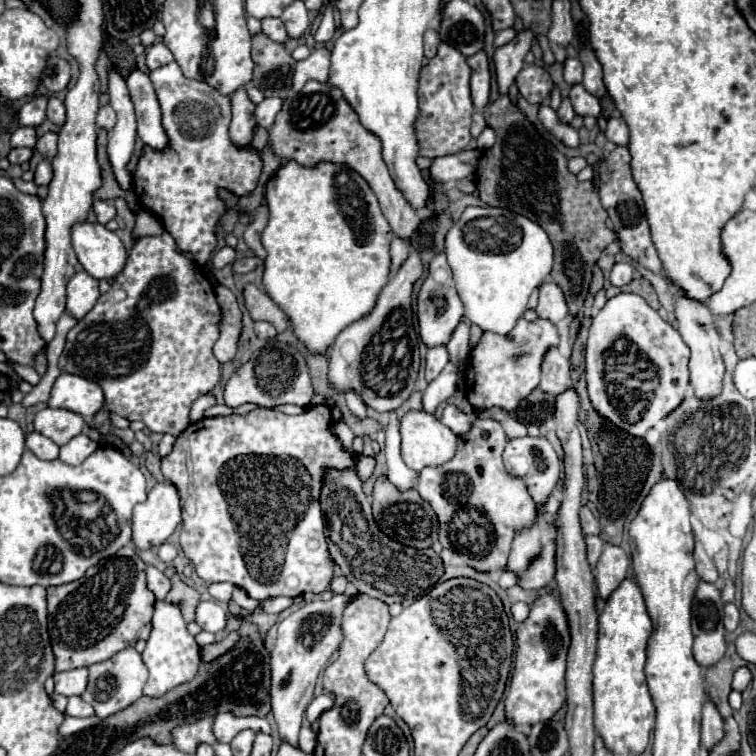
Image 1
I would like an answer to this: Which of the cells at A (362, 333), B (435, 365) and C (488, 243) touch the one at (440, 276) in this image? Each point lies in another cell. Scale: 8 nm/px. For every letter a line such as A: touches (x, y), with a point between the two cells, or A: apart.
A: touches (417, 329)
B: touches (437, 345)
C: touches (454, 284)

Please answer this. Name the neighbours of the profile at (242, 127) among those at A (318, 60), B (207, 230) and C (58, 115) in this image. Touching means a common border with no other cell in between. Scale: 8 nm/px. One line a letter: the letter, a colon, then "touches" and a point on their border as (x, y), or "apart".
A: apart
B: touches (229, 127)
C: apart

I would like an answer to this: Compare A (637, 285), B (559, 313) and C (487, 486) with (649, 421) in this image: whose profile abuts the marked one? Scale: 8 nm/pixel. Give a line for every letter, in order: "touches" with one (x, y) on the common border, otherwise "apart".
A: touches (636, 294)
B: apart
C: apart

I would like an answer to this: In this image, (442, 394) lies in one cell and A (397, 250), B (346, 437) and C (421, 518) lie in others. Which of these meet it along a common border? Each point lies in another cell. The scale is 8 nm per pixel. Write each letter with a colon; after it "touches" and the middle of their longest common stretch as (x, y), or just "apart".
A: apart
B: apart
C: apart

